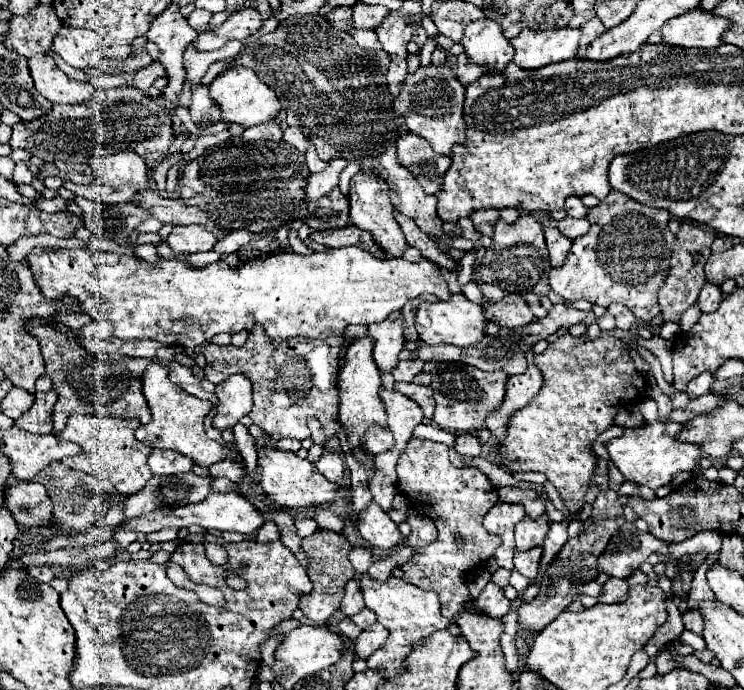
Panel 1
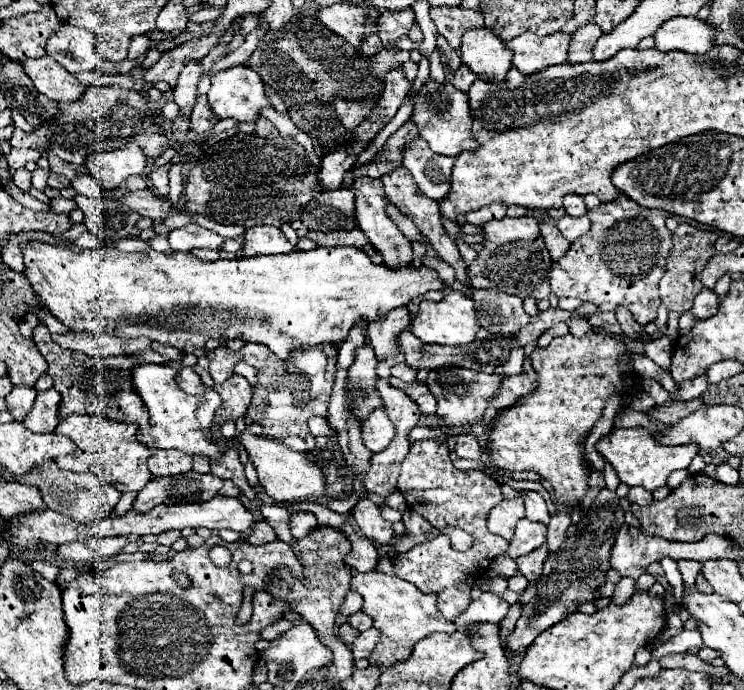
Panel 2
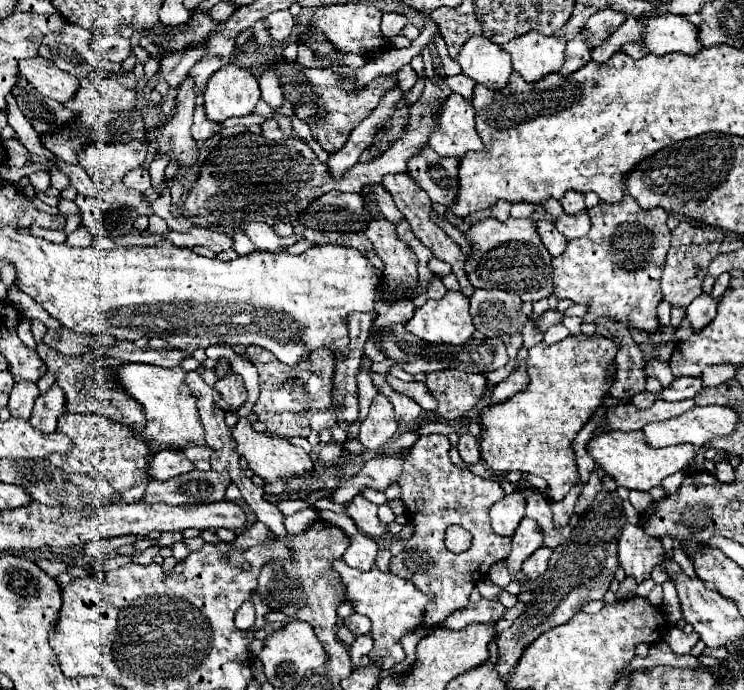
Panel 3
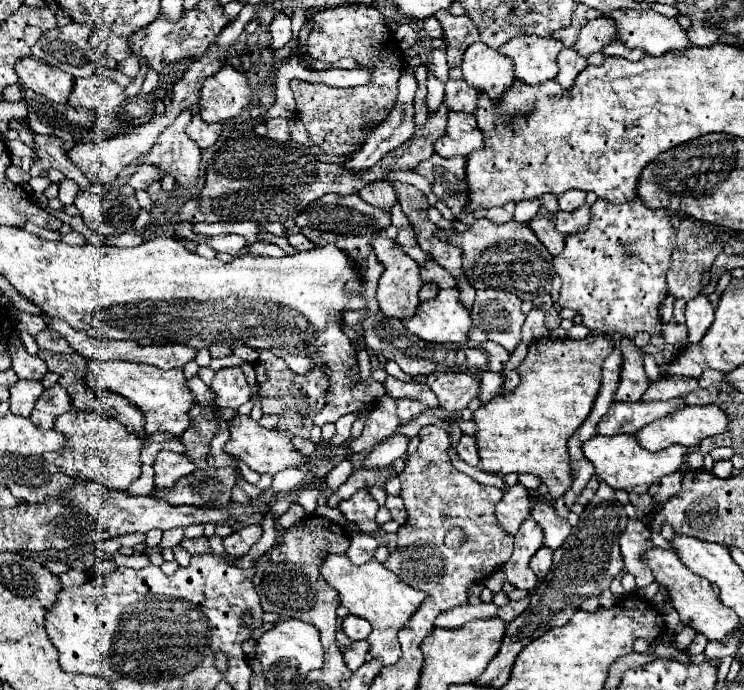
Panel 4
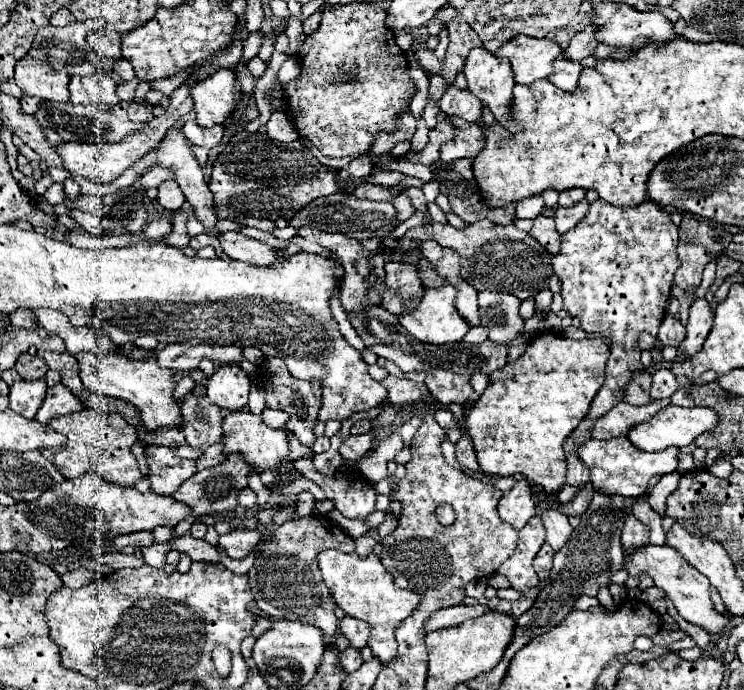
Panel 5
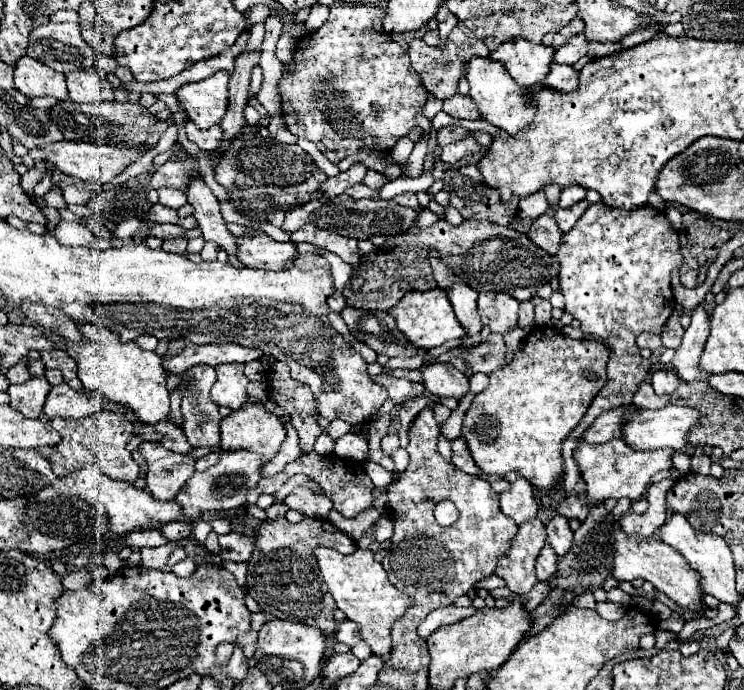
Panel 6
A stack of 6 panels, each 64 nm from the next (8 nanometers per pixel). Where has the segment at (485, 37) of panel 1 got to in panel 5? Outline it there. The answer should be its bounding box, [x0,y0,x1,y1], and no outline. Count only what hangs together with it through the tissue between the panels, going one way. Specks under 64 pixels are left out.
[464,48,522,132]

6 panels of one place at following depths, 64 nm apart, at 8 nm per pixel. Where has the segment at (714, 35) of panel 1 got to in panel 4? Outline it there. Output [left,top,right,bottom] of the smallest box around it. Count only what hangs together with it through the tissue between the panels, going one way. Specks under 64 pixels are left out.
[600,10,690,56]

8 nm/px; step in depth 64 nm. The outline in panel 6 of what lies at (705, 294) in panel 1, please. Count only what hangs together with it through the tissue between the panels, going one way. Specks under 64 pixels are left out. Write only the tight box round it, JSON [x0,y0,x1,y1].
[672,306,710,380]

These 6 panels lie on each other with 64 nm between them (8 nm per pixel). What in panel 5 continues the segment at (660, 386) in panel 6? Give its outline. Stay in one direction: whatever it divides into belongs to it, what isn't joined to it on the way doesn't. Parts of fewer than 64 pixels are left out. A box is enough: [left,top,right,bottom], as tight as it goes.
[650,368,682,398]

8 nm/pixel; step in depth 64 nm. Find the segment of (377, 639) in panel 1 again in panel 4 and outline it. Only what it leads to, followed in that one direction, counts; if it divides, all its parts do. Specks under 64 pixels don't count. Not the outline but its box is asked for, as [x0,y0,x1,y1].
[344,640,368,672]

